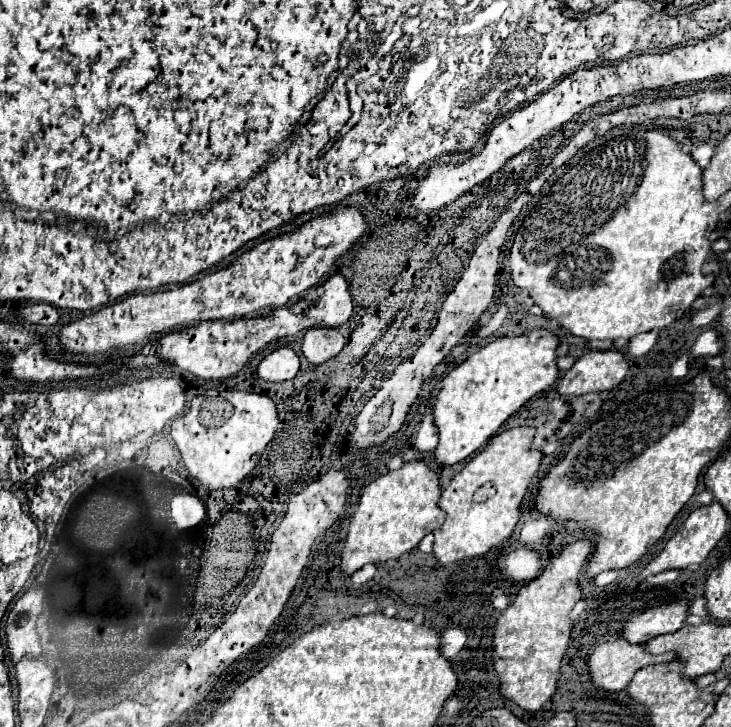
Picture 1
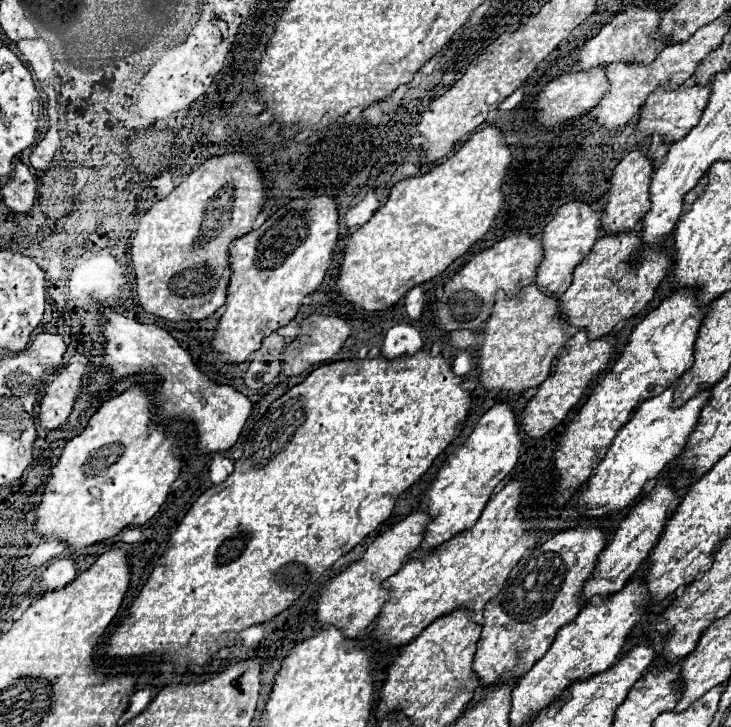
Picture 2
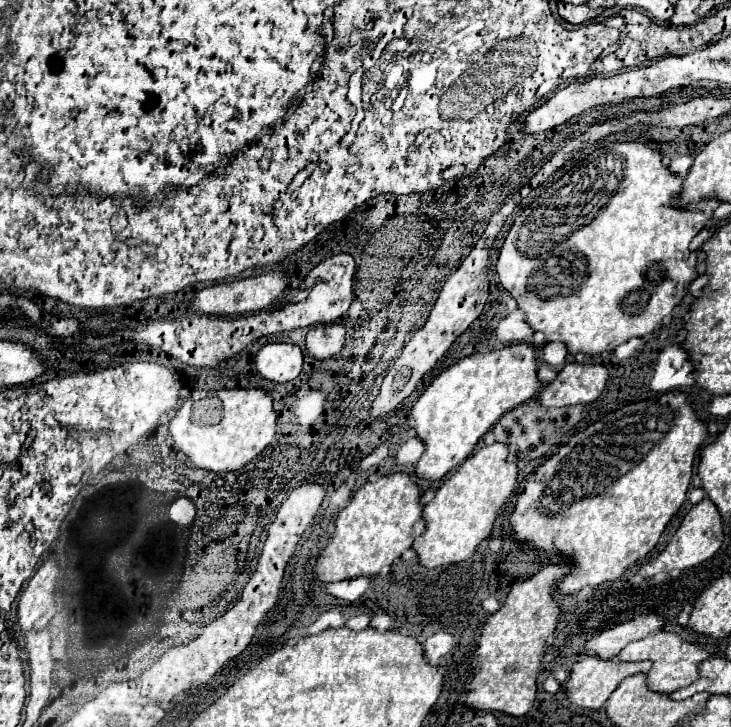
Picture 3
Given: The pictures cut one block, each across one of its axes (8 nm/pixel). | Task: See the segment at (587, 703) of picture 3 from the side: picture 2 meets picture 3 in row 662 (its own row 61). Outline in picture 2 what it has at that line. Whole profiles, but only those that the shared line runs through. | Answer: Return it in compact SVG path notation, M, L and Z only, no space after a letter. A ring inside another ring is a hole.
M630 6L626 12L618 14L610 24L606 24L598 36L590 38L576 58L576 72L586 72L588 68L596 68L596 64L614 64L614 62L632 62L632 64L650 64L654 56L662 50L662 42L654 36L658 34L658 24L662 18L662 10L638 8Z

